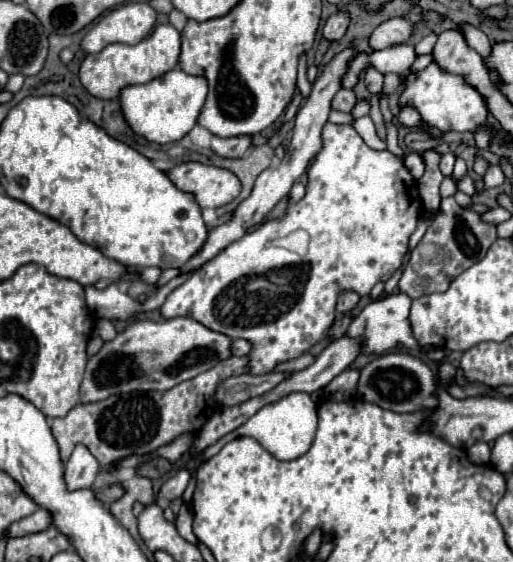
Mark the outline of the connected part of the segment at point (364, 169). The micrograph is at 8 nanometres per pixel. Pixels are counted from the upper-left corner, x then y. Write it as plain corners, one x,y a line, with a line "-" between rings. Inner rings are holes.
327,123
323,127
323,149
307,173
309,183
305,197
293,203
283,219
271,219
255,233
225,247
217,257
197,269
181,287
171,291
161,307
163,319
187,315
213,331
229,335
231,339
243,337
251,341
253,351
249,363
253,375
269,373
275,363
299,357
311,345
319,343
325,337
327,327
335,321
339,291
353,289
359,295
367,295
375,281
385,281
401,265
407,241
419,223
421,201
415,197
417,181
393,153
367,147
351,125
-
297,229
309,233
305,255
271,245
273,239
287,237

